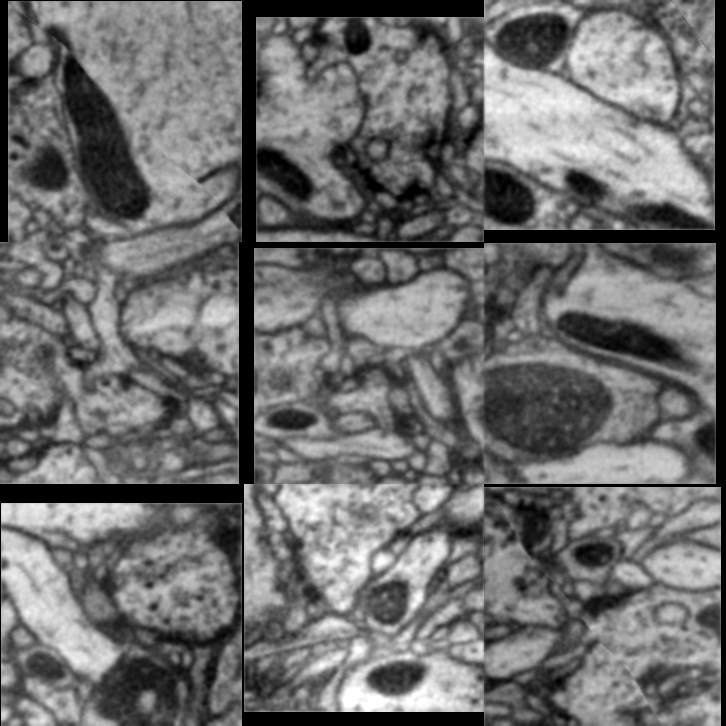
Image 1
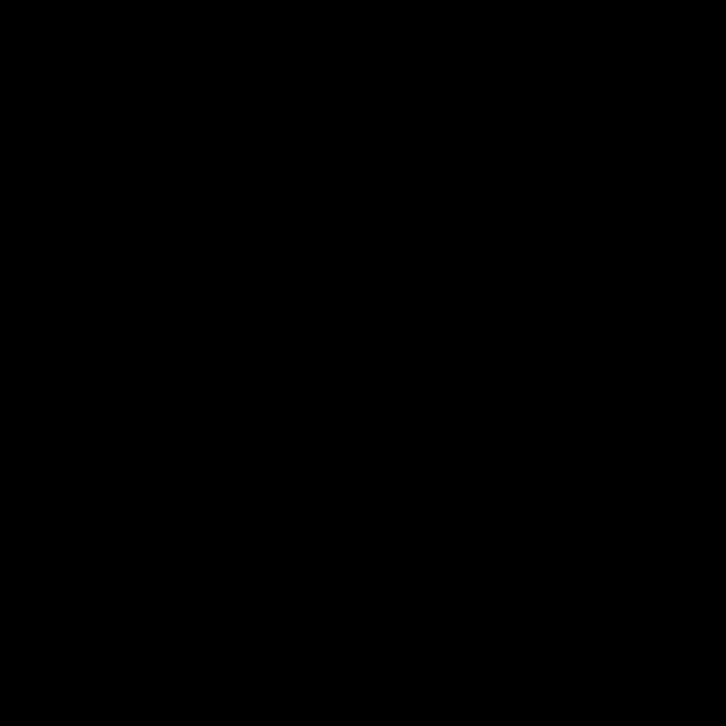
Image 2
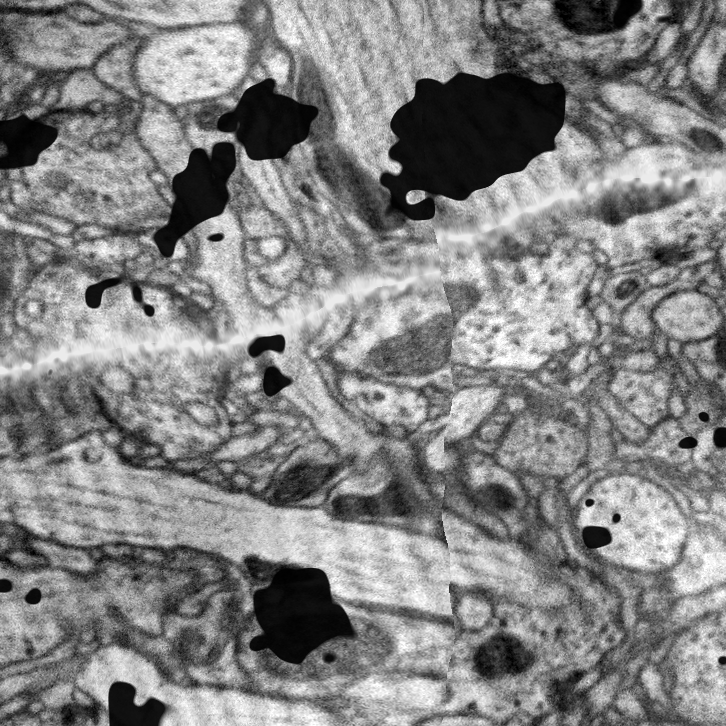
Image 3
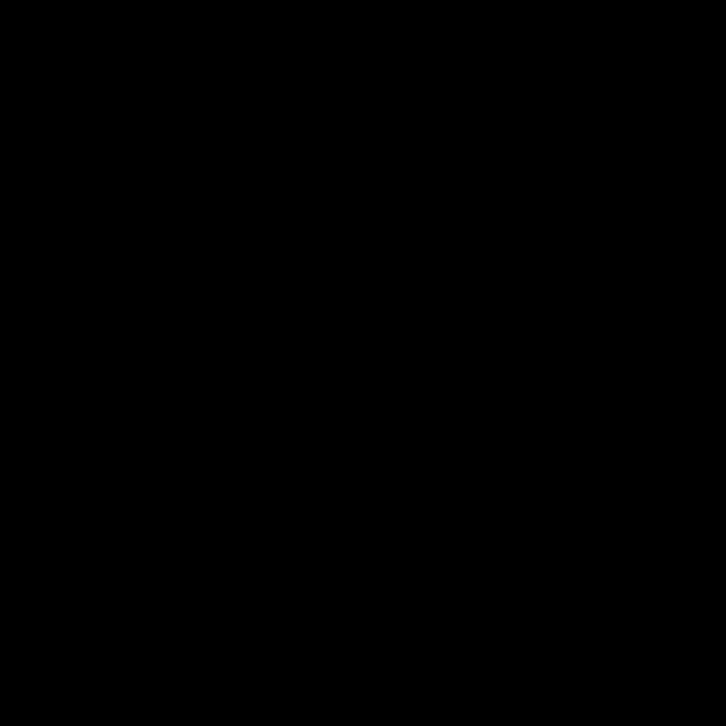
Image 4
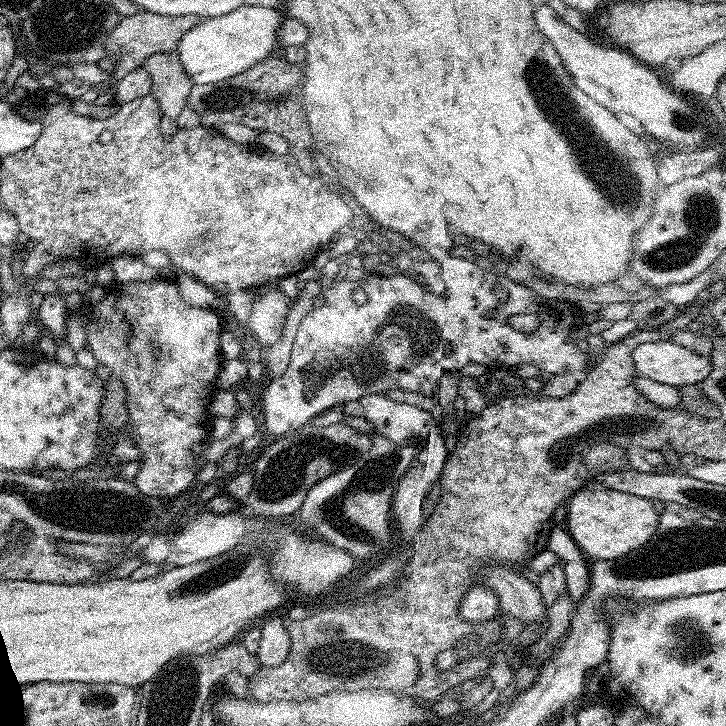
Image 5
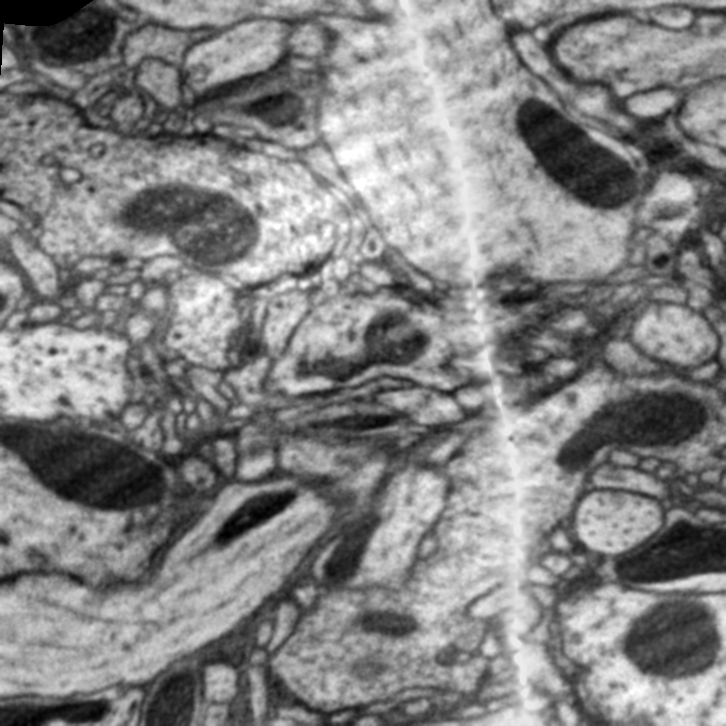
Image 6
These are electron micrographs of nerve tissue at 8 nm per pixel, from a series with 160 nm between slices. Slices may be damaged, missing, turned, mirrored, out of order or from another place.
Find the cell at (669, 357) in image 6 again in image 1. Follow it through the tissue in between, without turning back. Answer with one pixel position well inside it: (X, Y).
(686, 565)

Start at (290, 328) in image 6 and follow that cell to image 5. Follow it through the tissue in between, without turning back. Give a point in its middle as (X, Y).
(270, 311)

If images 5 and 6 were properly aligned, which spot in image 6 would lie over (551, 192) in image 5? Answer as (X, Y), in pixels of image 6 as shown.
(533, 197)

